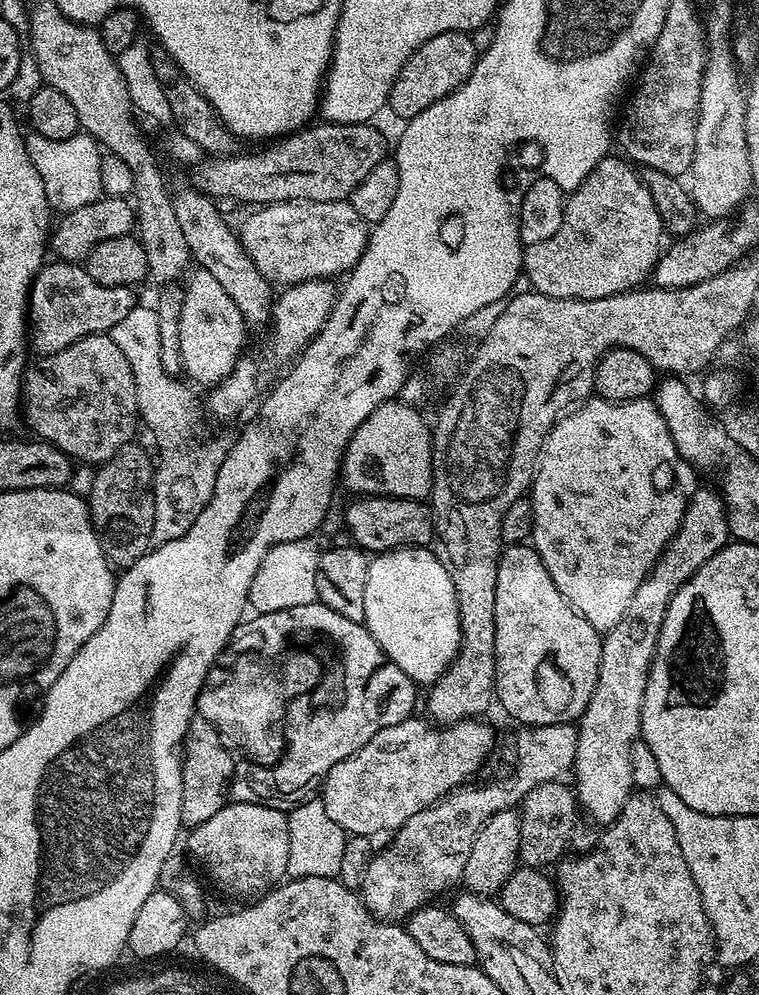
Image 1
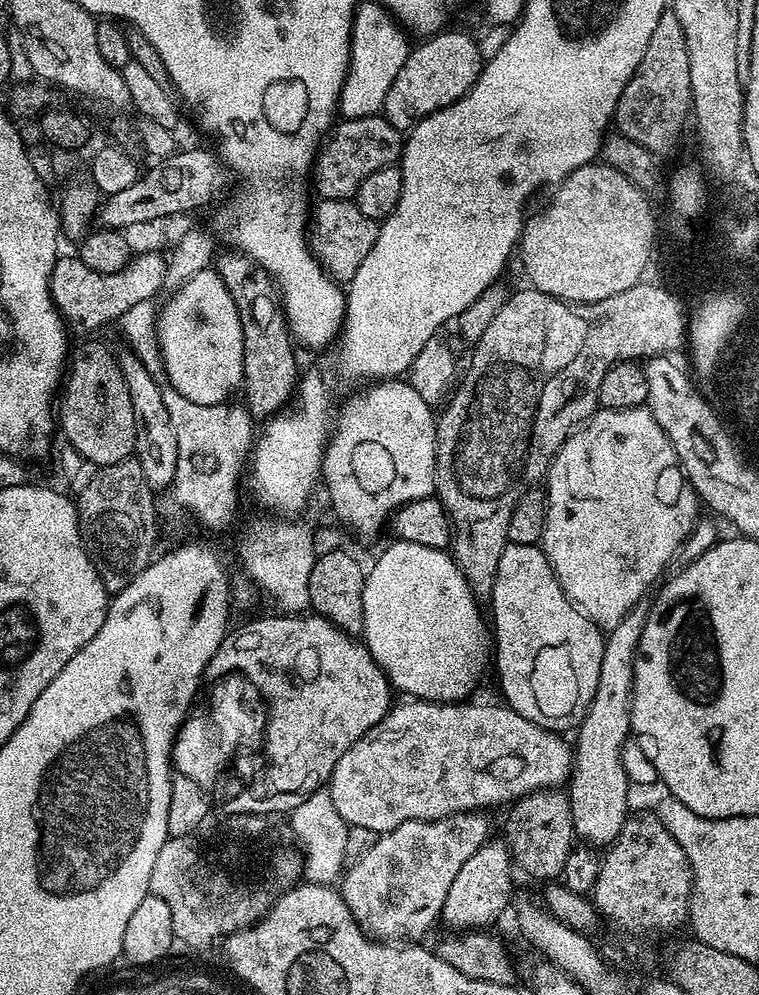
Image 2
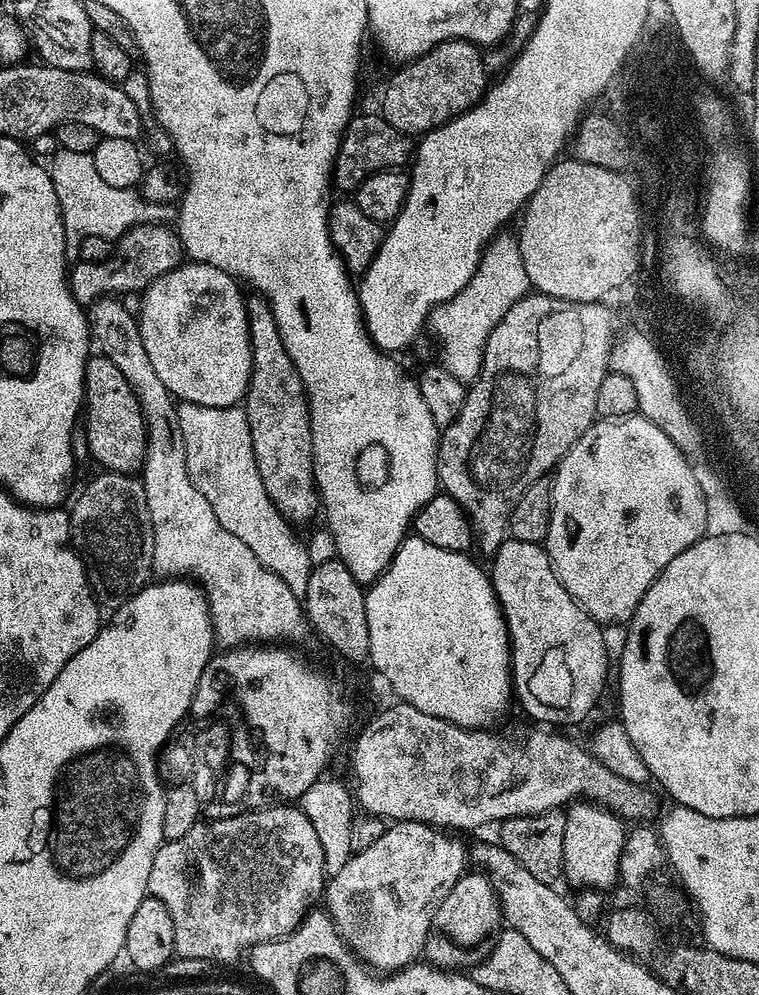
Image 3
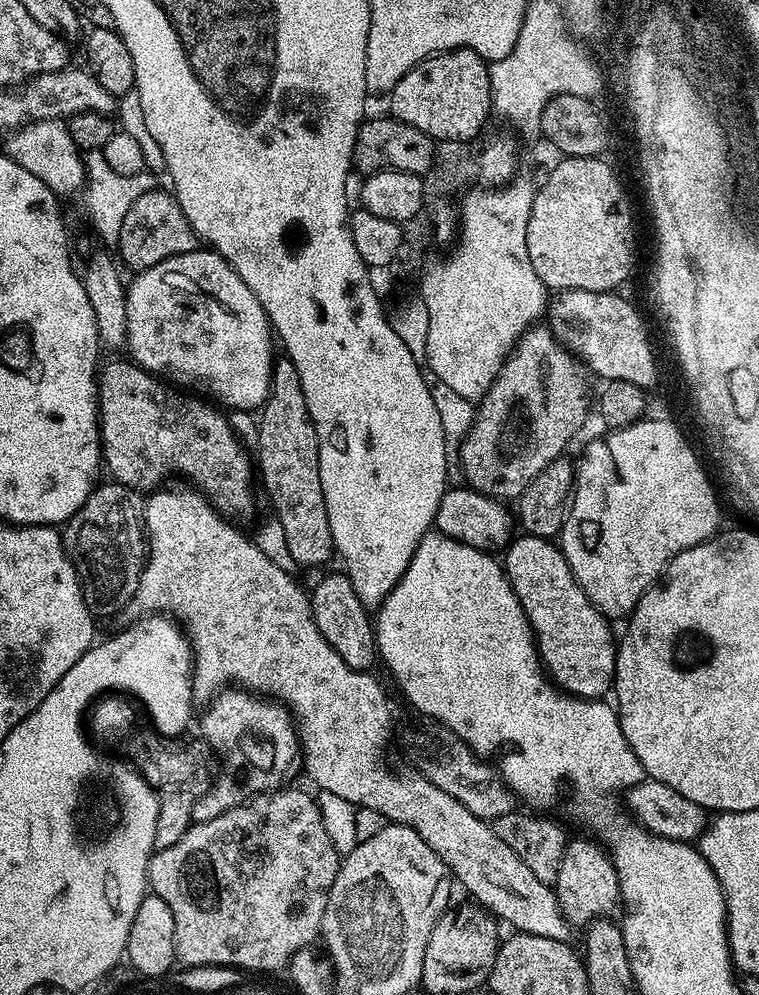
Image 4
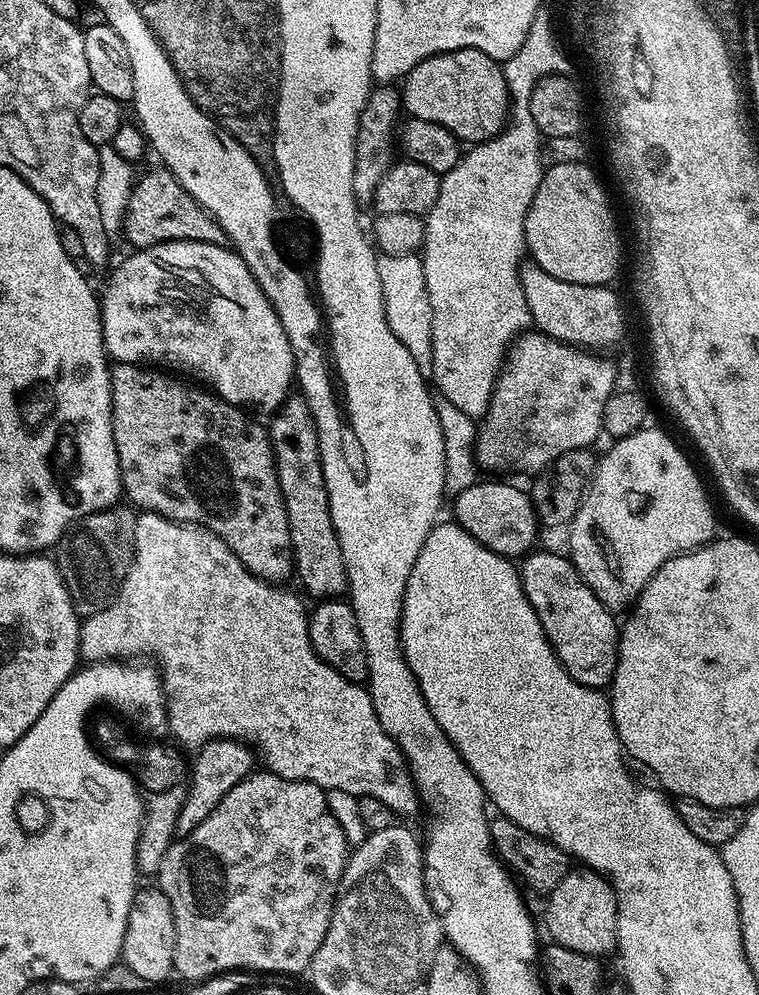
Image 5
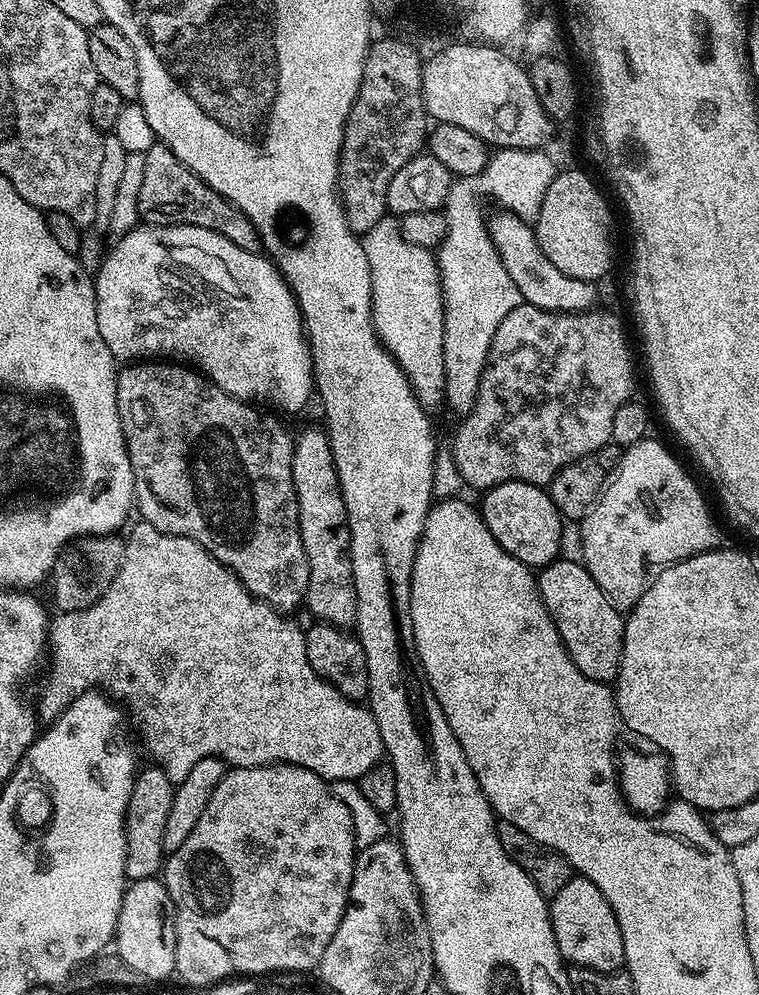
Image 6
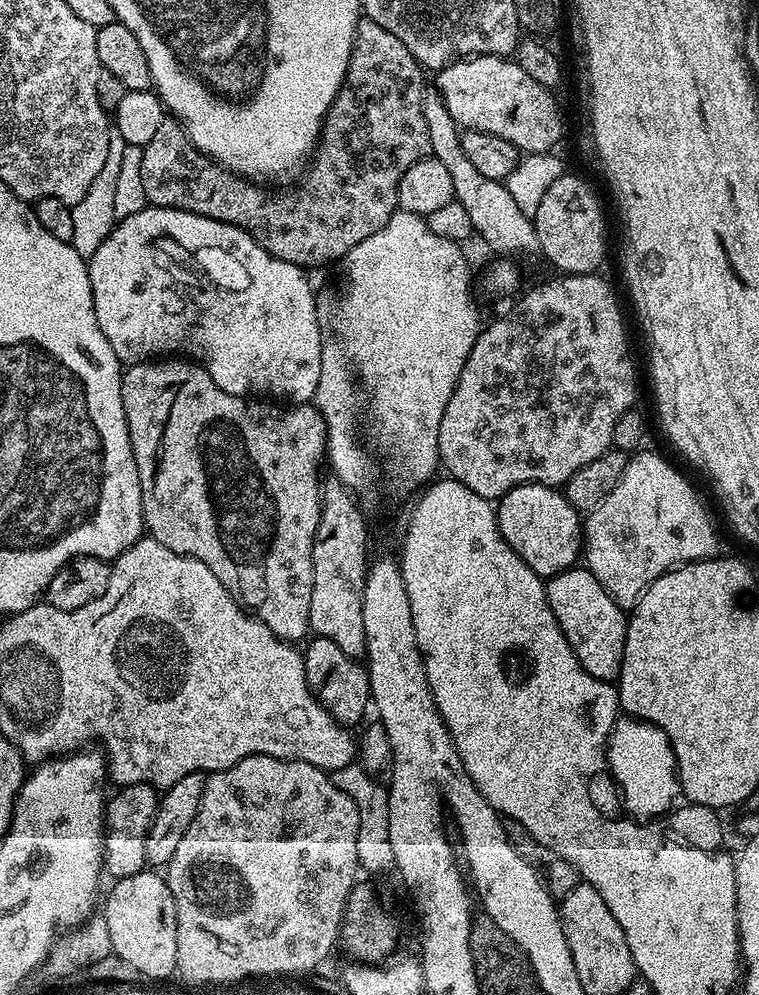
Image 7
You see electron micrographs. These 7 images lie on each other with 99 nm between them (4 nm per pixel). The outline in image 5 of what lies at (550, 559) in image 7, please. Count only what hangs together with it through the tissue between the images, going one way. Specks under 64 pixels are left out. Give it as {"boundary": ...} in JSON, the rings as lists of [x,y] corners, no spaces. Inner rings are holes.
{"boundary":[[[481,479],[469,489],[462,491],[452,501],[452,512],[455,523],[466,530],[482,546],[494,554],[509,558],[523,558],[537,547],[536,508],[527,491],[515,488],[512,484],[503,484],[503,479]]]}

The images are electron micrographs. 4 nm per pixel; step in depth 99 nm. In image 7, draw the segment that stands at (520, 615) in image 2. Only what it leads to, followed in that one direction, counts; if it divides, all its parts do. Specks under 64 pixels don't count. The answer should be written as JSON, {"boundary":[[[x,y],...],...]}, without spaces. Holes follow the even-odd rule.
{"boundary":[[[573,566],[556,576],[547,577],[544,589],[550,610],[566,642],[570,642],[570,650],[574,650],[582,670],[599,680],[615,681],[624,661],[628,629],[625,609],[617,606],[602,582],[598,582],[586,566]]]}

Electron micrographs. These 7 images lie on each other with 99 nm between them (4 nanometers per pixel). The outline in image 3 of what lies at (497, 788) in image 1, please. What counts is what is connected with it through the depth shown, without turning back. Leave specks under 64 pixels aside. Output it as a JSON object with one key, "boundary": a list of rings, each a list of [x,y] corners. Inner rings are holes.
{"boundary":[[[401,820],[388,826],[377,840],[372,840],[364,849],[357,851],[330,877],[326,884],[326,911],[332,917],[334,926],[340,931],[340,937],[348,947],[363,960],[369,968],[380,974],[391,974],[417,963],[423,953],[424,943],[432,931],[432,919],[442,906],[442,898],[450,894],[454,882],[465,875],[466,844],[455,840],[455,835],[423,824],[417,820]]]}

